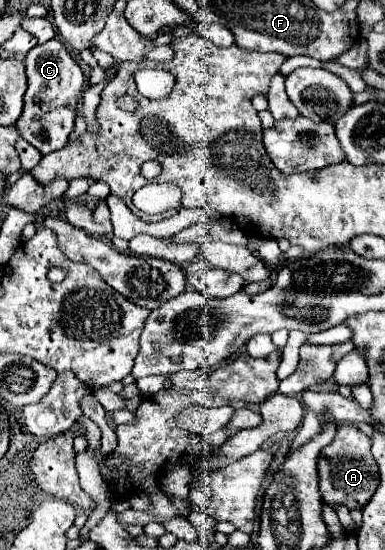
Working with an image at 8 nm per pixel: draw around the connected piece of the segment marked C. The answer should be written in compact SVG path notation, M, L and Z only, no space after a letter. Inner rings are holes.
M26 17L22 21L22 29L30 31L42 45L36 45L34 49L30 49L24 59L26 75L28 75L28 89L24 95L24 111L20 119L16 121L16 129L20 137L26 139L30 145L34 145L42 155L62 149L68 143L68 135L74 129L74 117L78 113L80 95L84 91L82 69L70 57L64 43L53 39L56 33L51 25L46 17L38 17L38 19Z

